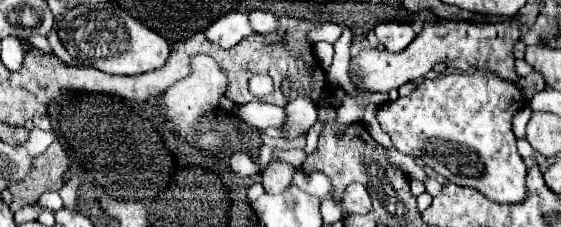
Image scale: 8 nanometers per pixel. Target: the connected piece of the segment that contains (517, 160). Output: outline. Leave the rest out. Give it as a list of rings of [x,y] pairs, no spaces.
[[[490,71],[474,73],[442,73],[436,79],[426,79],[408,97],[398,97],[390,105],[382,103],[376,111],[380,127],[392,137],[394,149],[404,155],[420,157],[424,165],[432,167],[450,183],[478,189],[496,203],[520,203],[526,197],[526,165],[516,151],[516,137],[512,133],[512,117],[524,107],[522,91]]]

